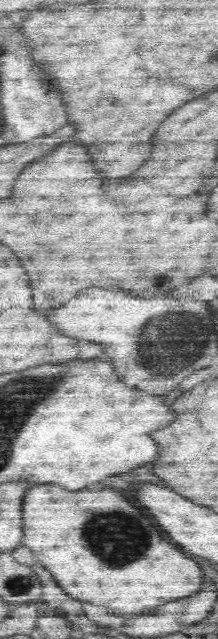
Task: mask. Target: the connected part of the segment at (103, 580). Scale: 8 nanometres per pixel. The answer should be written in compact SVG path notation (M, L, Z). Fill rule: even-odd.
M35 485L29 486L23 498L21 498L21 520L23 529L22 544L25 548L31 551L39 565L43 566L50 576L53 576L53 581L57 582L59 589L65 594L83 600L83 602L91 602L97 606L105 606L111 614L143 614L155 606L161 606L169 600L175 598L186 598L187 596L199 592L199 584L201 584L201 568L185 556L181 552L181 548L175 548L173 544L169 544L169 540L165 540L165 536L161 536L161 532L157 532L157 528L153 528L153 520L149 520L149 516L141 516L141 510L137 510L135 506L131 506L127 502L125 496L121 496L115 490L79 490L68 491L53 485Z

